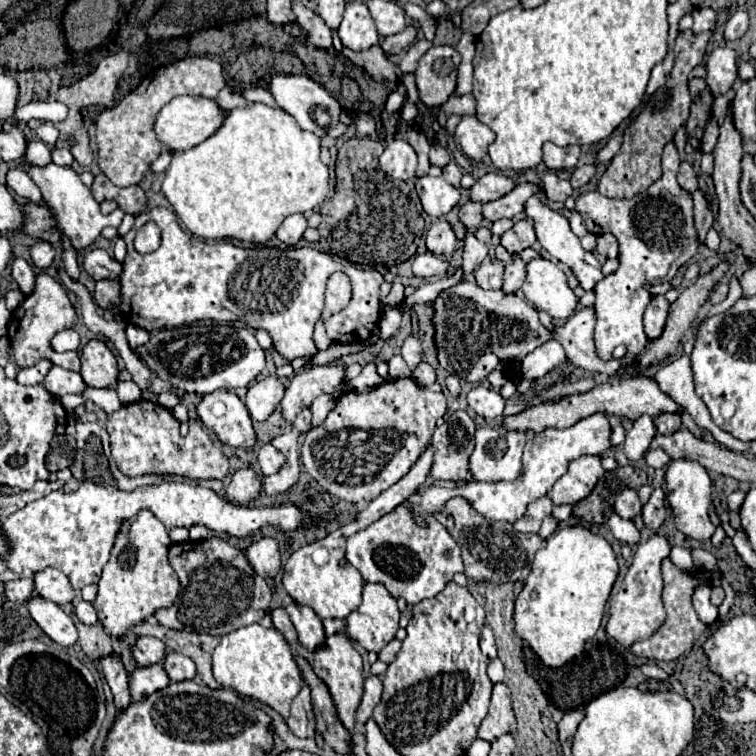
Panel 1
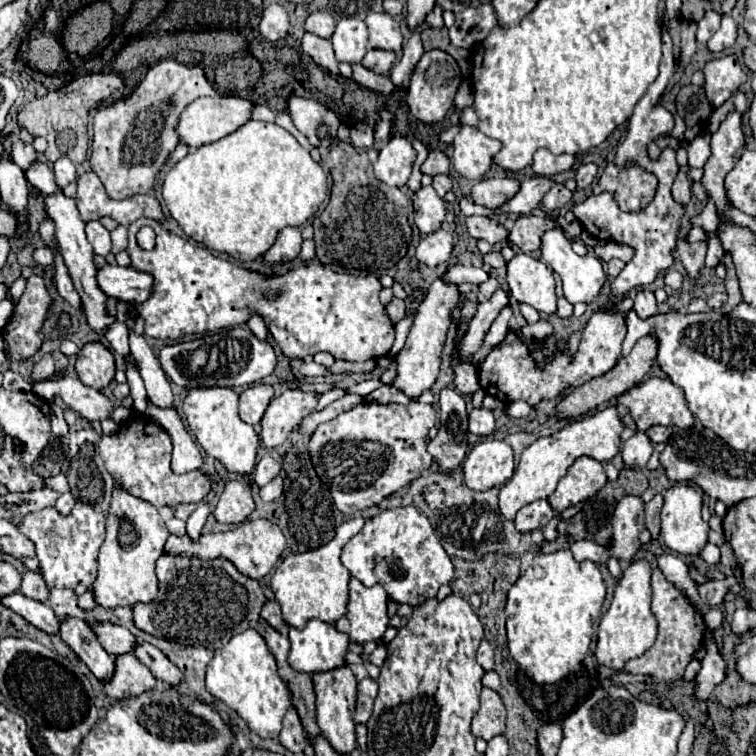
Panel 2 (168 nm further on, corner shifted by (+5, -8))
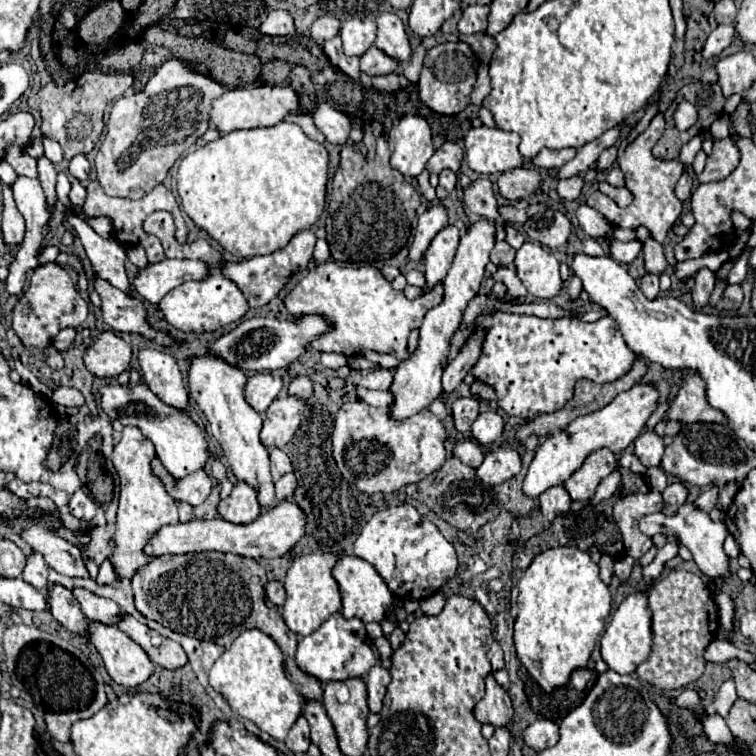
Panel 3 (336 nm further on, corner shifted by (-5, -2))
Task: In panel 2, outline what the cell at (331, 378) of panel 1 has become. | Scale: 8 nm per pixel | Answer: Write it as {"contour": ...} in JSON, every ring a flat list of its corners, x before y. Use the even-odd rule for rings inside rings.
{"contour":[[288,388,278,398,274,398,262,416,260,438,268,448,280,446,286,436,316,408,316,394,304,392,300,388]]}

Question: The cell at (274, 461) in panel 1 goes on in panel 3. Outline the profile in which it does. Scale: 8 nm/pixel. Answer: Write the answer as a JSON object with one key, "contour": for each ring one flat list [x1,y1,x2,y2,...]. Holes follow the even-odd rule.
{"contour":[[270,448,270,468,272,468,272,478,274,480,278,480,284,474,288,474,288,472,294,470,288,454,282,452,280,448]]}

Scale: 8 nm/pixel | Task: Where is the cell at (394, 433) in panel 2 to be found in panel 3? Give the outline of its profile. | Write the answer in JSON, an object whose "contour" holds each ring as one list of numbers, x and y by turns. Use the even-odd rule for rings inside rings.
{"contour":[[346,402,336,416,332,448,342,476,366,494,396,492,406,484,420,482,440,470,446,462,444,424,430,412,422,410,406,420,394,420,388,408,374,408,364,402]]}

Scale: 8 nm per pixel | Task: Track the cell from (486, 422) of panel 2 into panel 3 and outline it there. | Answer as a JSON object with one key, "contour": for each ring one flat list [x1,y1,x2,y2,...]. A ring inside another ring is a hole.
{"contour":[[488,410,484,414,480,414,476,418,476,422,472,424,472,436,482,444,482,446,490,446,494,444,500,436,502,436,502,416,494,410]]}

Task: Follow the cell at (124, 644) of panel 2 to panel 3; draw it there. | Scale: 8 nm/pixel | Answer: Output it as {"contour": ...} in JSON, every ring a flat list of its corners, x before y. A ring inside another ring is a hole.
{"contour":[[74,588,72,594,78,600,80,610,84,612,86,618,96,620,96,622,104,622,104,624,116,624,118,622,120,608,116,602,102,598,102,596,96,596,86,588]]}

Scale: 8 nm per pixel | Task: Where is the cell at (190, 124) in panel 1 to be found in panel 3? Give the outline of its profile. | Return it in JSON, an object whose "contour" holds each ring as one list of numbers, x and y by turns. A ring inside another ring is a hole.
{"contour":[[250,86,226,90,220,98,212,102,210,124,216,126,222,134,240,130,240,128,268,128,284,120,286,114,298,110,298,92,292,86]]}

